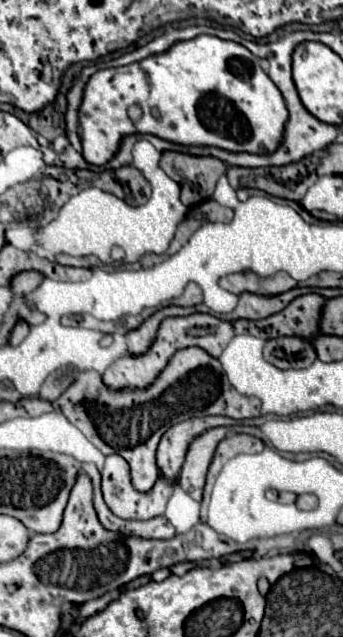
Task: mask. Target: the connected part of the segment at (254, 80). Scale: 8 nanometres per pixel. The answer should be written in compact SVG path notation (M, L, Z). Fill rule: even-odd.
M198 35L188 41L176 41L164 53L150 55L124 67L96 71L84 87L78 109L82 155L90 165L104 165L114 155L114 149L118 149L118 141L130 133L150 133L180 145L212 145L236 153L272 153L278 149L278 141L282 141L286 119L288 109L284 97L274 81L262 71L258 57L244 45L214 35ZM132 105L142 109L142 115L136 121L128 115L128 107Z

